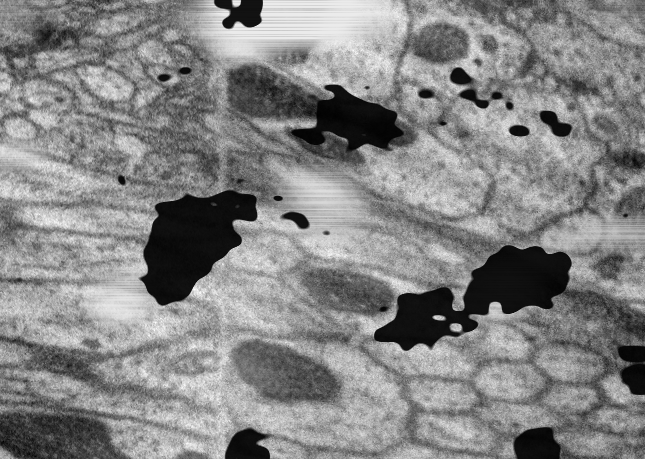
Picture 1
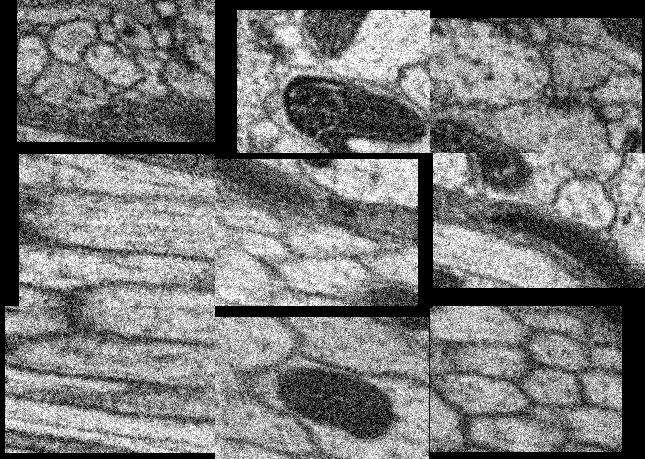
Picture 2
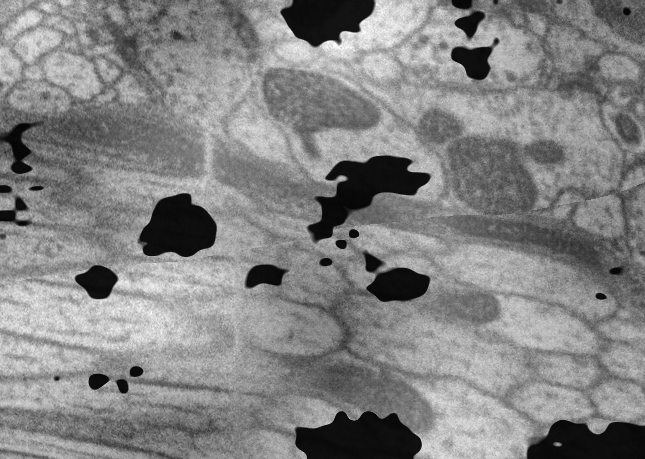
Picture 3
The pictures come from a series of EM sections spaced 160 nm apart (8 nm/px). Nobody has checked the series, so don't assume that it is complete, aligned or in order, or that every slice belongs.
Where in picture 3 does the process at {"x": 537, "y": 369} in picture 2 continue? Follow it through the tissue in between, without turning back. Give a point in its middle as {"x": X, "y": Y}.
{"x": 618, "y": 399}

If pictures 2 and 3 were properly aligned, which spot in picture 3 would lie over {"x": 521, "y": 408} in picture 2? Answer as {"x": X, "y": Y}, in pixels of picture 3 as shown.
{"x": 559, "y": 412}

